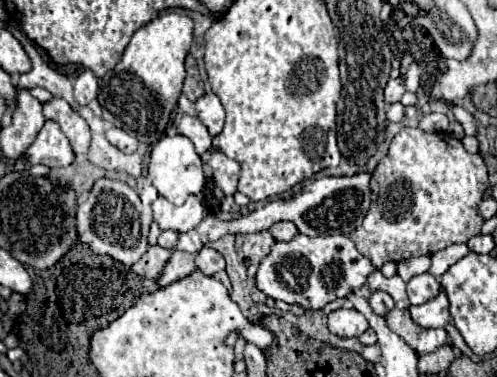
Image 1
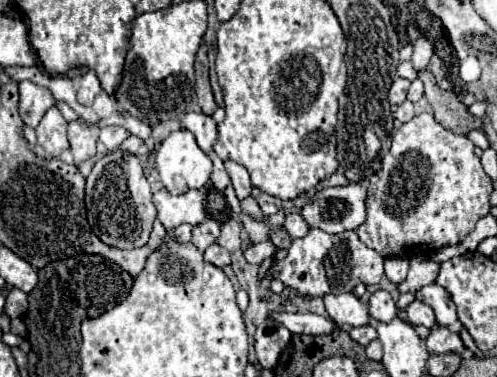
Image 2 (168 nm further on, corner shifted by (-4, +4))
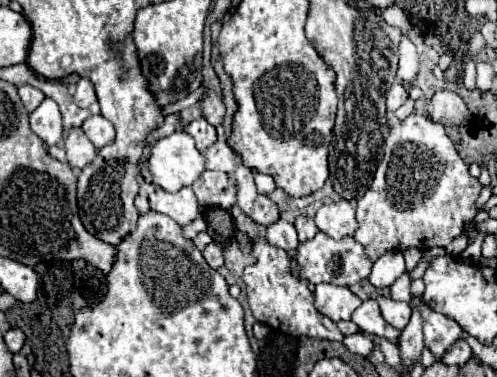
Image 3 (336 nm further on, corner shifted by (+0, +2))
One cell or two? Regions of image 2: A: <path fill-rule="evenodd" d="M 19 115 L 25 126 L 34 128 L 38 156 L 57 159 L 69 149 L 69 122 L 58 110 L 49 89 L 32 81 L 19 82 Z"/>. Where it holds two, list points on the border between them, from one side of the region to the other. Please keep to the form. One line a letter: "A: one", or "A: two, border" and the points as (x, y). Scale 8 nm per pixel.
A: two, border (55, 104), (40, 118), (35, 128)

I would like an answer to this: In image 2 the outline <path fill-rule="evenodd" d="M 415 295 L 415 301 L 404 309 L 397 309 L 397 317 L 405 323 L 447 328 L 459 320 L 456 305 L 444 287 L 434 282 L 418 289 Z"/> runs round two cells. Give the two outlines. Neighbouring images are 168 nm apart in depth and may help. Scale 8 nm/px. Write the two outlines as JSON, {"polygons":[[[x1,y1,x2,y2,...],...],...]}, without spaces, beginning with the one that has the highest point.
{"polygons":[[[434,282,418,289,415,295,416,300,422,301,433,309,436,326,447,328,459,320,456,305,453,304,450,294,444,287]],[[418,300,411,301,404,309,398,308,397,317,411,325,422,325,428,328,436,326,435,317,433,317,433,309]]]}

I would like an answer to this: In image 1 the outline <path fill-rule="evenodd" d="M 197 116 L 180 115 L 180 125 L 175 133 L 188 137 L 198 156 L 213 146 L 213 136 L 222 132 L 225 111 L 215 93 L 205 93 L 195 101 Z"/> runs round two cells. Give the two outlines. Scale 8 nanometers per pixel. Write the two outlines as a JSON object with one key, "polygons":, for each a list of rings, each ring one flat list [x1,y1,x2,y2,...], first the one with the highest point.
{"polygons":[[[205,93,195,101,197,116,208,128,210,135,222,132,225,125,225,111,215,93]],[[183,114,179,118,182,121,180,121,178,129,175,129,175,133,188,137,192,144,194,144,198,156,203,155,203,153,211,149,213,146,213,135,210,135,208,128,203,125,198,116]]]}

